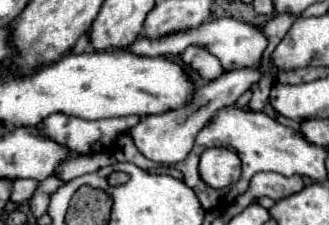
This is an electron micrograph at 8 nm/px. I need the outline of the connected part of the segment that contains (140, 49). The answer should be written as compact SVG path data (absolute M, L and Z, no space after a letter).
M220 18L220 20L212 20L208 24L200 24L198 28L192 28L192 30L174 32L174 34L158 38L158 40L138 38L128 50L134 54L144 54L144 56L178 56L190 44L208 48L222 62L224 70L240 70L240 68L258 68L262 64L262 56L268 46L268 36L264 34L262 28L250 26L236 18Z

